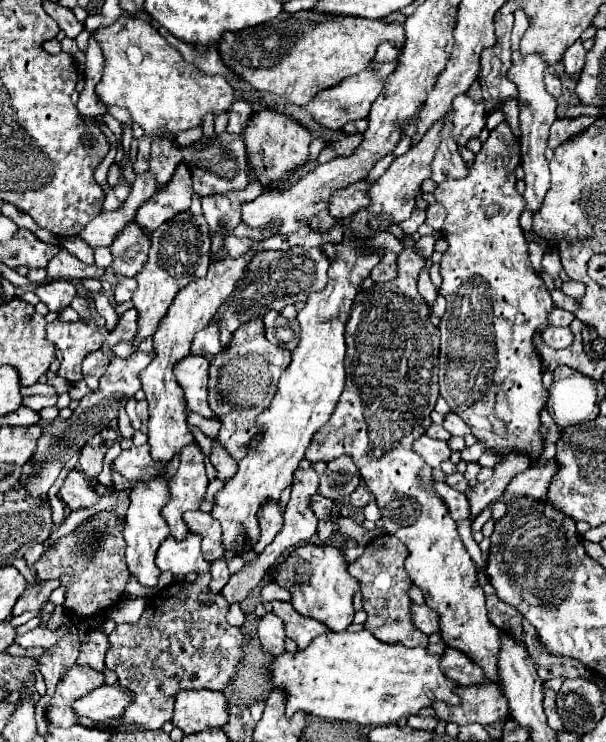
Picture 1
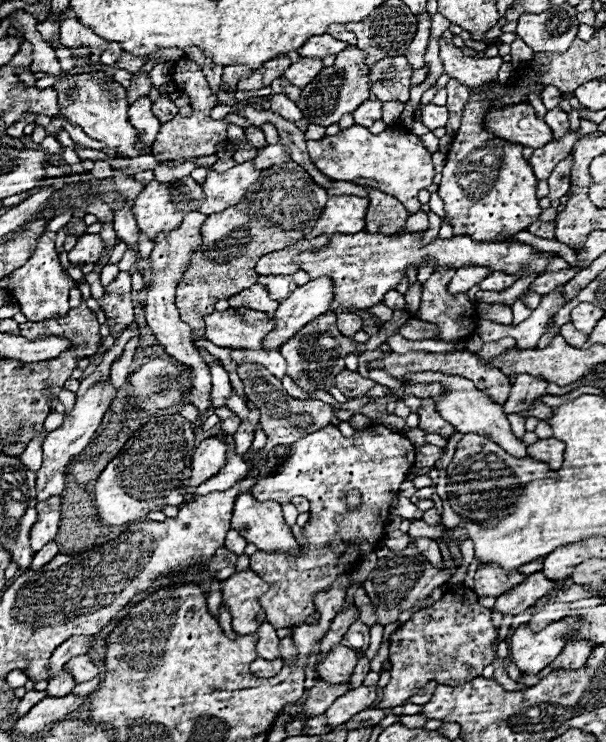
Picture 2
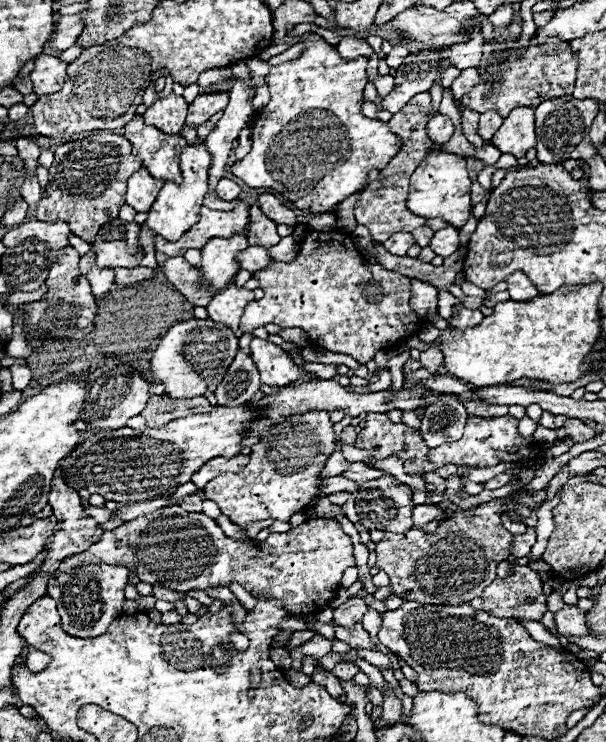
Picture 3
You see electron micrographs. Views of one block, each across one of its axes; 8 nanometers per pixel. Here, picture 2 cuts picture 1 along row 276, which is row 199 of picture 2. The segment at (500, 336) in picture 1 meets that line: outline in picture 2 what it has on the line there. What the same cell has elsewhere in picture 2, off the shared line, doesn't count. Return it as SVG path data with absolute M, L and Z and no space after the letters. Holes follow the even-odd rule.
M524 68L522 72L516 72L506 84L514 88L512 96L504 96L494 102L482 100L478 94L490 86L480 86L474 88L472 98L464 108L464 118L448 150L438 190L440 198L444 200L444 220L454 228L454 234L474 236L474 240L508 240L518 232L528 230L528 226L542 214L542 208L538 204L540 200L536 196L538 178L534 176L528 160L522 158L524 146L496 138L494 134L484 130L482 122L484 112L488 112L492 106L510 106L524 102L524 98L528 96L528 90L524 86L526 76L530 76L538 84L538 72L532 68Z

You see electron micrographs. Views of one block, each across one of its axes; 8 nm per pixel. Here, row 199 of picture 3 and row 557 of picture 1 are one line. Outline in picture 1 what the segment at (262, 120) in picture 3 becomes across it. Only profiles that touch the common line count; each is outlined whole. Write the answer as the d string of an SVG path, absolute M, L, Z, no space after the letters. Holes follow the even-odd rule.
M308 542L292 550L284 562L274 566L272 580L292 594L292 606L296 612L324 622L332 632L342 632L352 624L352 598L354 592L360 590L360 582L350 576L348 564L350 562L346 560L342 548Z

